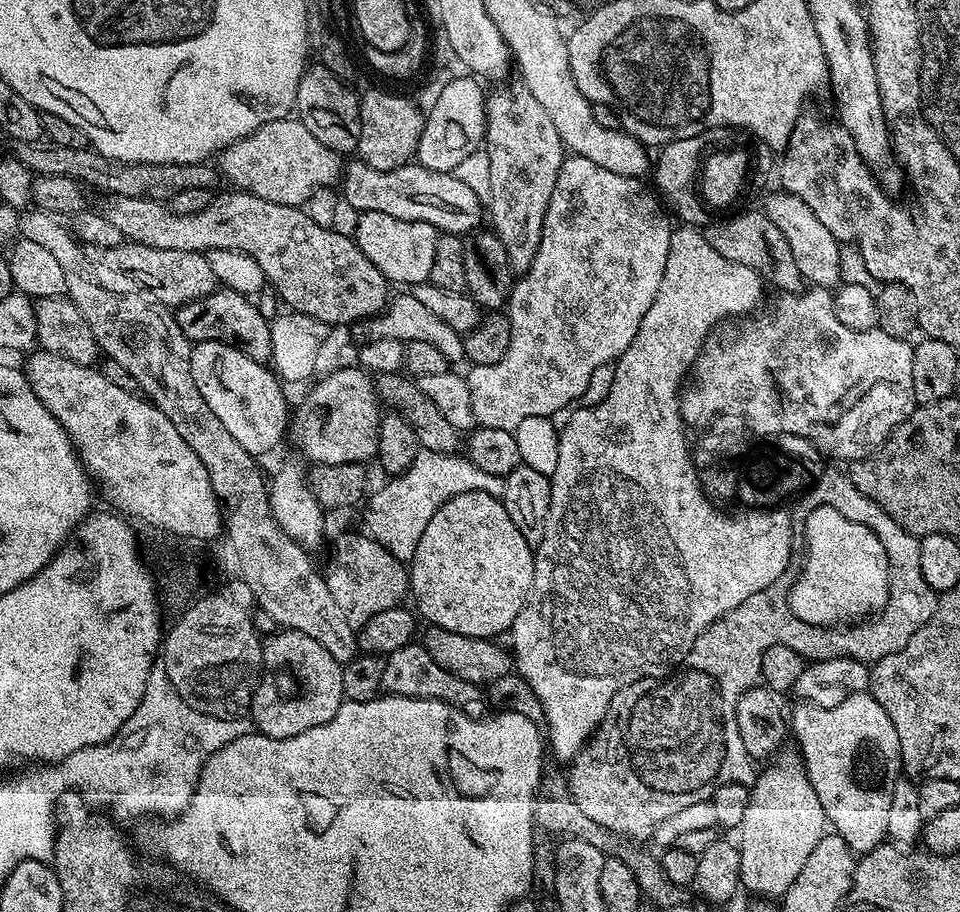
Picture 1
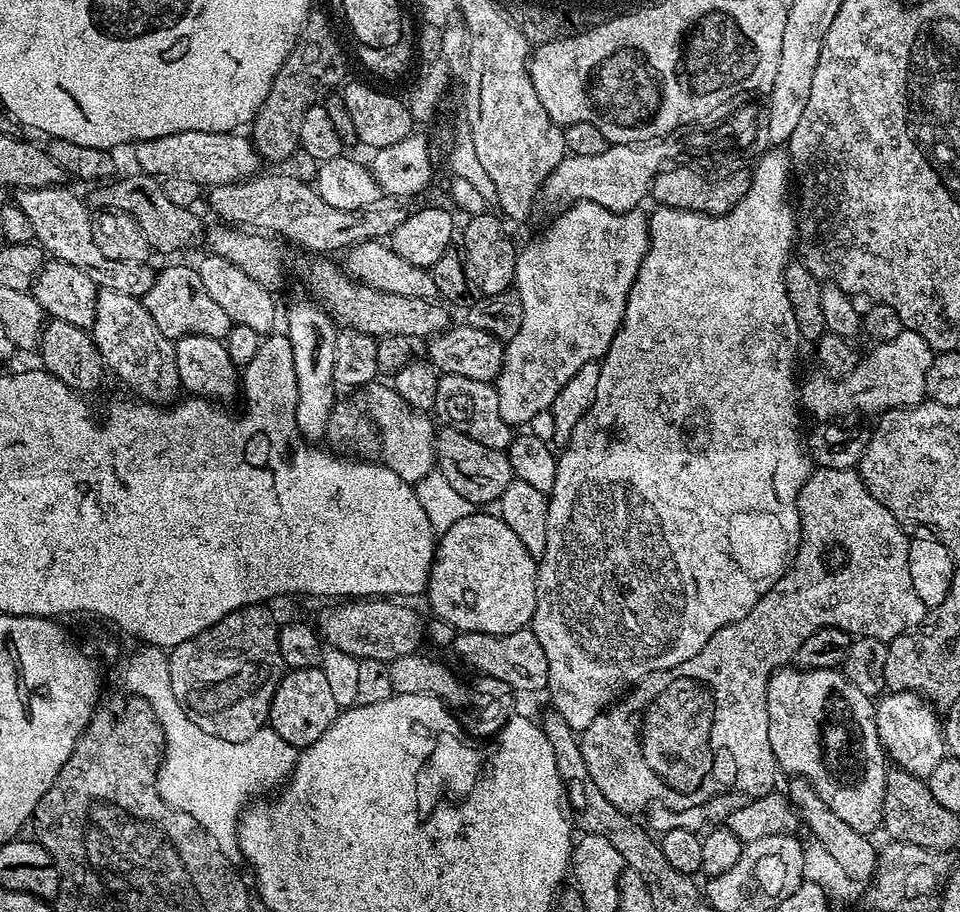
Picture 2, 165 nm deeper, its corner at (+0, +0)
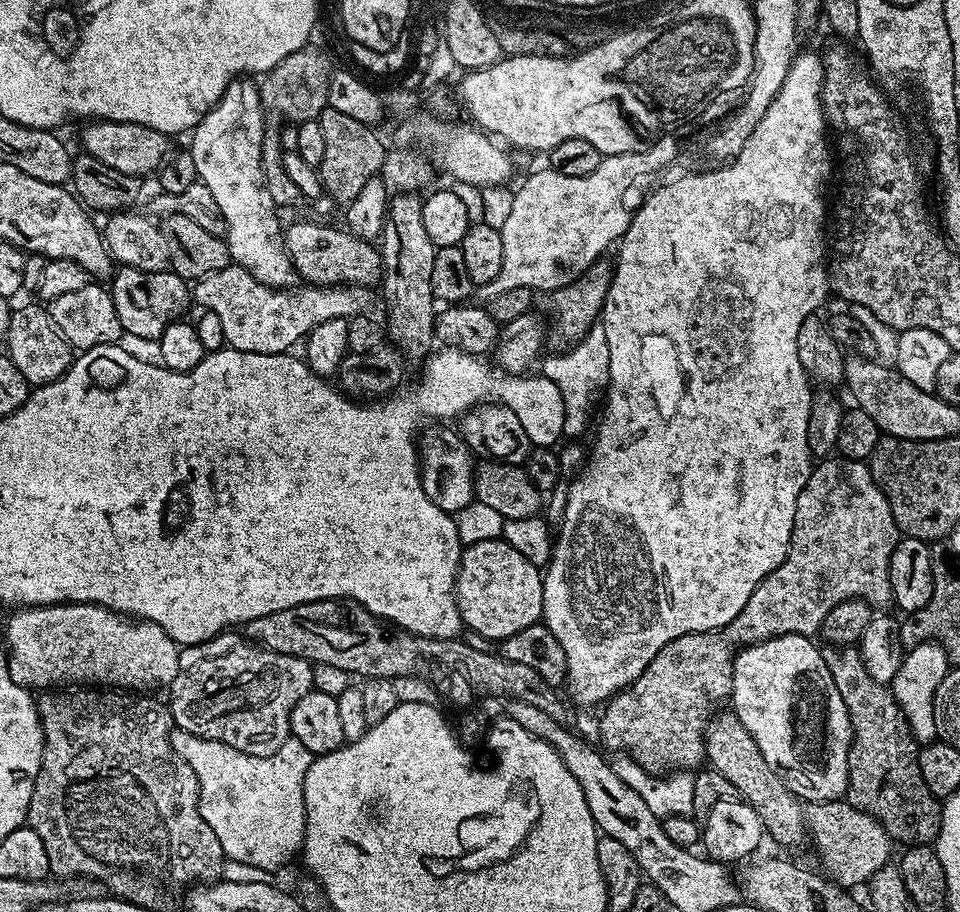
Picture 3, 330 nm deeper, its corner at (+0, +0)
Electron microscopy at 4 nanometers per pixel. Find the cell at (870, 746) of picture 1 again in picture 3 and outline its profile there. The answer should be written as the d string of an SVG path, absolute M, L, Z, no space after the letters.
M798 634L775 636L739 649L732 661L731 711L750 732L771 770L804 802L839 800L847 793L848 750L852 745L852 729L847 727L850 722L848 712L839 713L840 724L844 726L835 728L820 709L824 700L816 696L820 692L816 668L821 674L827 673L828 663L824 660L824 652L816 649L816 642L813 637Z

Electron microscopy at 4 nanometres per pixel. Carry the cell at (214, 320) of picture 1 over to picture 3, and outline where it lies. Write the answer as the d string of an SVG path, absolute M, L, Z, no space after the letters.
M121 267L111 277L110 291L118 322L125 333L140 340L159 341L166 326L177 323L190 304L190 284L176 272L143 272L137 268Z

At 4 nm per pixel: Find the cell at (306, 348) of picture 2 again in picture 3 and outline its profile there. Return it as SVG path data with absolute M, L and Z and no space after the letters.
M237 78L226 86L219 102L192 129L190 151L199 183L210 190L215 211L228 227L226 243L231 263L245 268L266 286L288 290L297 283L298 277L284 245L281 213L274 198L270 198L270 190L266 190L266 178L262 174L265 131L266 113L260 104L257 81Z

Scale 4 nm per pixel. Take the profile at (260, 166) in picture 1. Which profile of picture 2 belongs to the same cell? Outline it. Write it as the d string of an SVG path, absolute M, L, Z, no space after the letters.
M186 130L178 134L166 134L162 138L142 140L134 148L136 164L140 167L137 169L145 176L190 178L202 186L251 180L261 171L262 156L247 135L240 135L244 134Z

